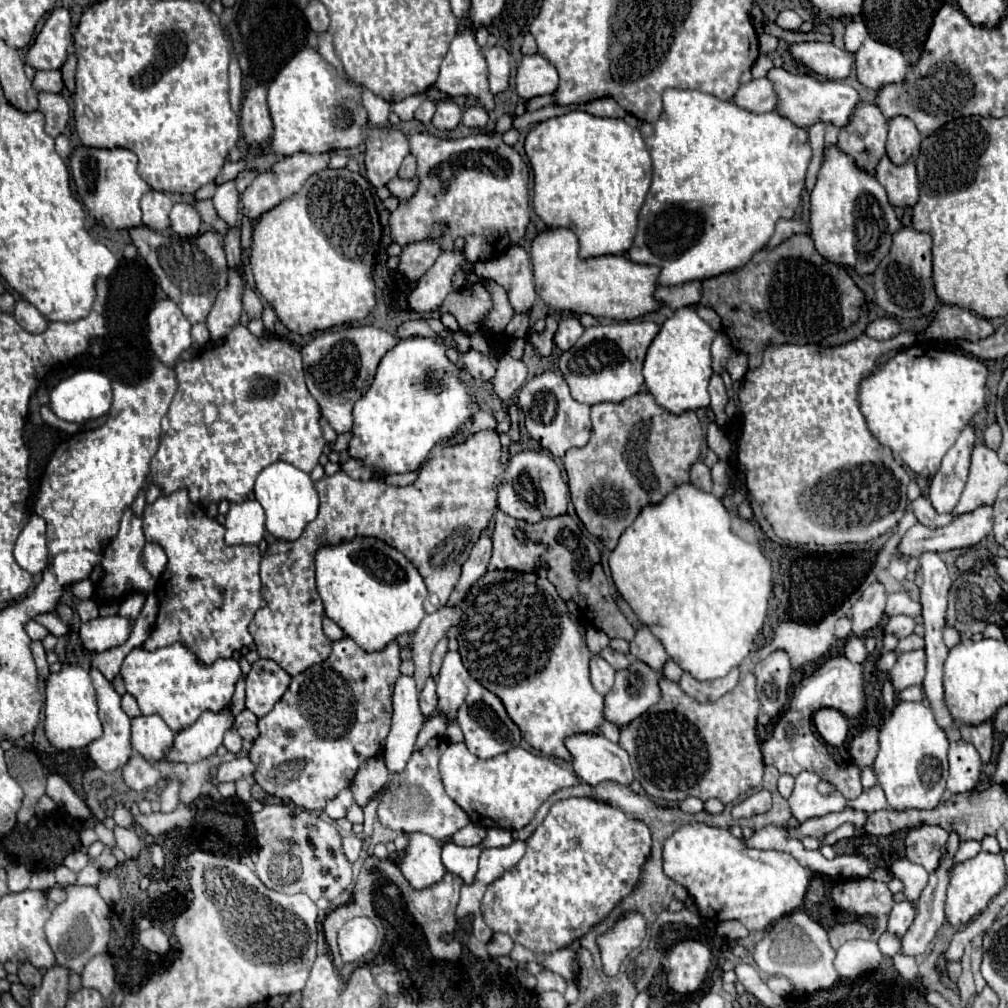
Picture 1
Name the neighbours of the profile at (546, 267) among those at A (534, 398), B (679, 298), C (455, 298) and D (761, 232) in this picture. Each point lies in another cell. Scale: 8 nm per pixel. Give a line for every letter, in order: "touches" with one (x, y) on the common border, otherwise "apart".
A: apart
B: touches (659, 298)
C: apart
D: touches (646, 264)

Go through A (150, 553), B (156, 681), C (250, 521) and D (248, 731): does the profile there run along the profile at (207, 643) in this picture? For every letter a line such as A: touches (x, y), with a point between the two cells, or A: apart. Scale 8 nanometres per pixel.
A: touches (165, 555)
B: touches (189, 647)
C: touches (233, 545)
D: apart

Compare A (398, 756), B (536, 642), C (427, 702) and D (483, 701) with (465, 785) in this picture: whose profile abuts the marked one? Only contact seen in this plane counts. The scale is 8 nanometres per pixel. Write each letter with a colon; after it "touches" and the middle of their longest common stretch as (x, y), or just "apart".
A: apart
B: touches (543, 754)
C: apart
D: touches (490, 757)

